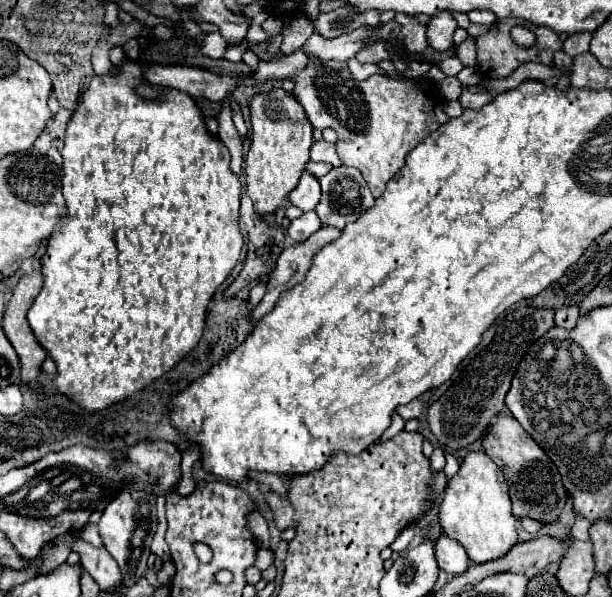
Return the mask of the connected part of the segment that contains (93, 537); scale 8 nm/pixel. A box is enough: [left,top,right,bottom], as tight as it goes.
[78,524,104,546]

